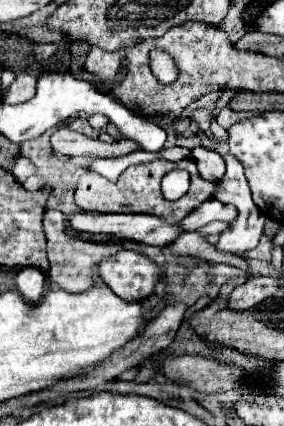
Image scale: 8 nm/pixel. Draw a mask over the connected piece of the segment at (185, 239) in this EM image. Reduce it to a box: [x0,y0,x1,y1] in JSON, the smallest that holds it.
[171,231,251,275]

